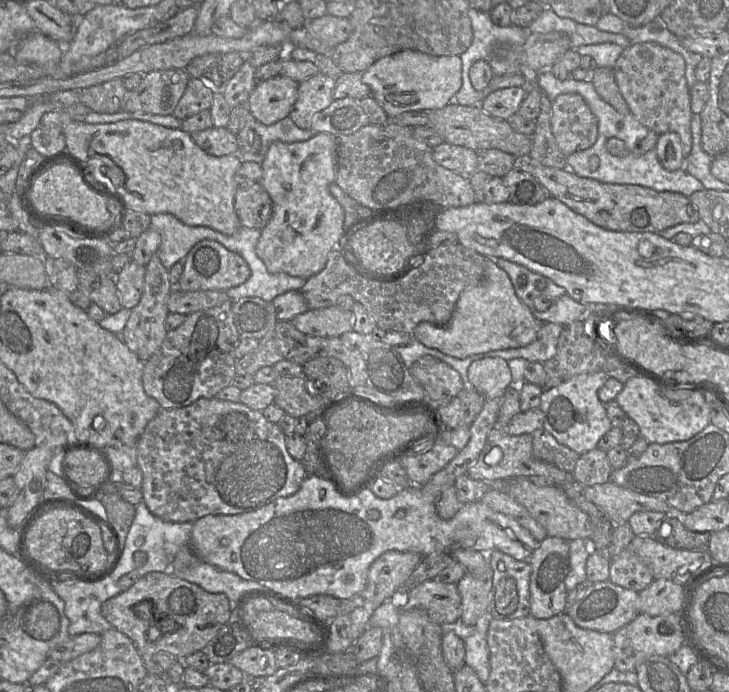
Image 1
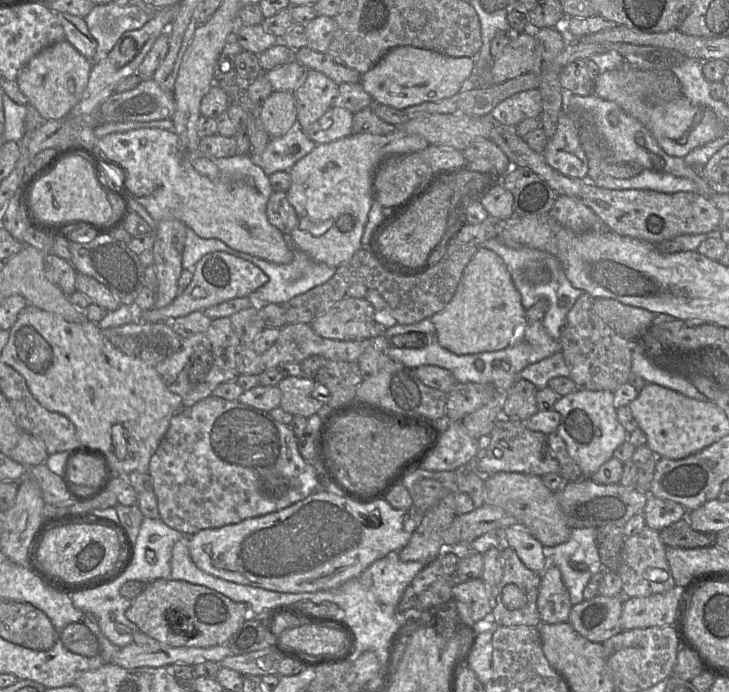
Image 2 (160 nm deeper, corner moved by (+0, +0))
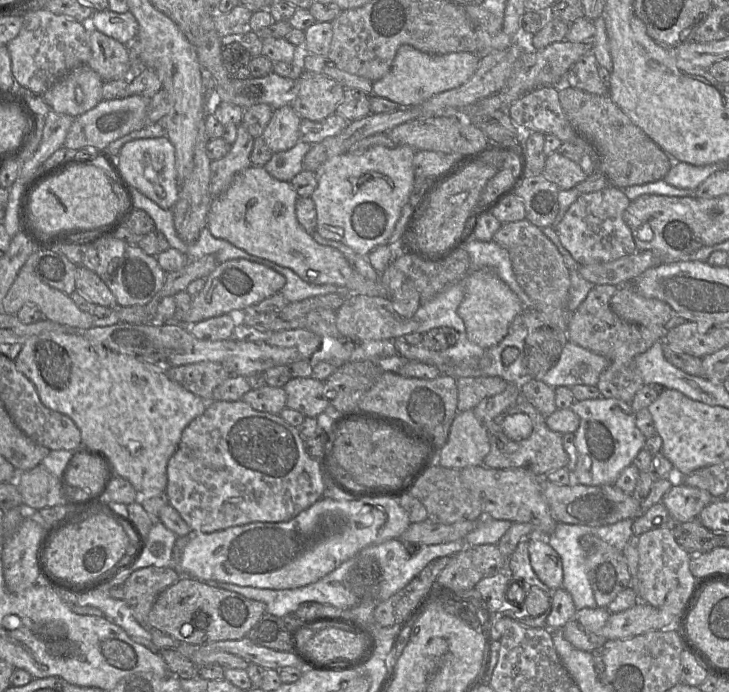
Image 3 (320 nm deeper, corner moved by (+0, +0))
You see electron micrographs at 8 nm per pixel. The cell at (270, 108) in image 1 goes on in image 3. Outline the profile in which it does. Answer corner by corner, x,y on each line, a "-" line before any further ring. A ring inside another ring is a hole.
291,105
274,109
261,138
273,153
289,150
300,141
300,121

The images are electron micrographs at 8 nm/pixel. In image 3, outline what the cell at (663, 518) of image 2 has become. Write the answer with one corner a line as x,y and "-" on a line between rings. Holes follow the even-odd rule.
676,481
661,503
667,508
673,523
685,523
698,518
702,509
712,501
708,491

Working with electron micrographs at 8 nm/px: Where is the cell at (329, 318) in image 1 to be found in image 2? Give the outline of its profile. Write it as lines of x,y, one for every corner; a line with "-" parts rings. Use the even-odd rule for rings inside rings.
349,296
310,325
318,335
341,341
374,338
384,335
387,329
375,321
375,309
368,300

